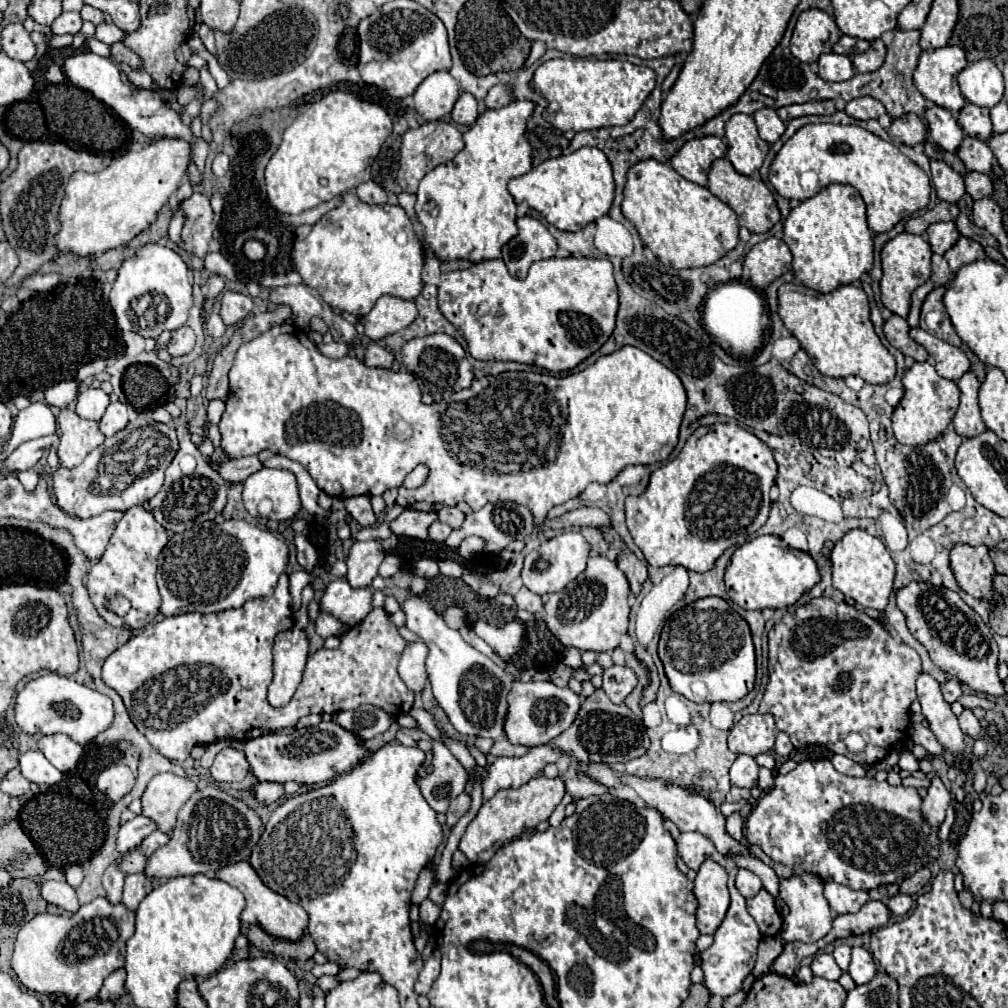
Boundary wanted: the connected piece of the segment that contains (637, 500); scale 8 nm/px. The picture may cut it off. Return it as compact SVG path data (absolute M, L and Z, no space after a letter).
M736 424L700 426L672 462L652 472L650 484L642 496L626 498L628 530L650 566L674 564L692 572L708 572L724 550L744 544L766 524L772 506L768 492L776 484L776 476L778 464L772 450L752 432Z

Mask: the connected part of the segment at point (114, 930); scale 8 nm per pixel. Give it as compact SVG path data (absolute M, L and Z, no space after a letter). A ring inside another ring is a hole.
M106 896L84 904L74 916L38 914L26 922L16 938L12 968L28 990L38 994L64 994L70 1002L80 1004L94 996L104 978L124 966L126 940L134 934L136 914L122 902L112 904Z

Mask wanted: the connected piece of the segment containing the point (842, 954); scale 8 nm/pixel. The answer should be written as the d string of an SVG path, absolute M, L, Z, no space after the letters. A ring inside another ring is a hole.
M838 944L838 946L834 946L832 956L834 956L836 964L838 964L842 970L846 970L848 964L850 964L850 946L846 946L846 944Z

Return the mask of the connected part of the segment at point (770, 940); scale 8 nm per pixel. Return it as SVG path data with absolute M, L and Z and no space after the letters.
M780 934L776 936L764 936L757 950L757 959L752 970L756 978L764 976L770 970L770 964L780 955L783 949L783 939Z

